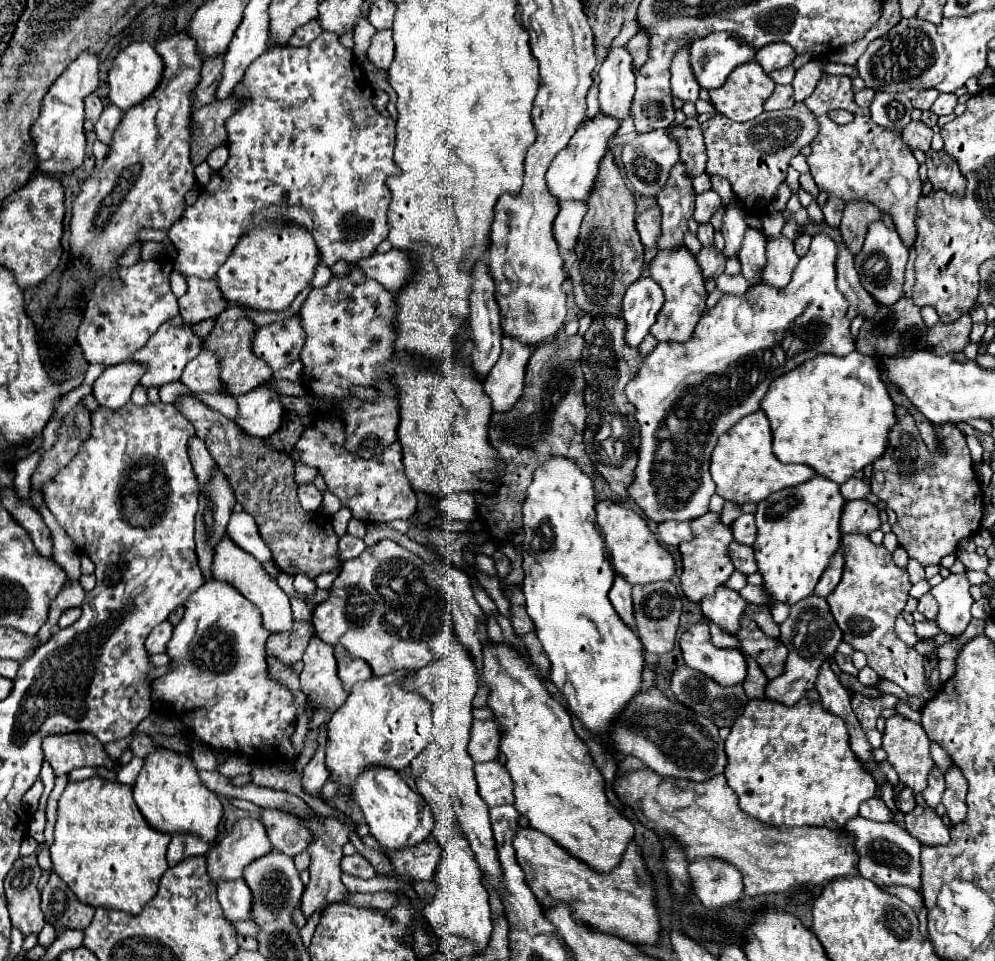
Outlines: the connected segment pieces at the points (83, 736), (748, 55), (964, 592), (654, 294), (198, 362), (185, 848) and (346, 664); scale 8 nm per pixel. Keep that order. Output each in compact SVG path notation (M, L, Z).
M87 732L49 736L43 740L43 754L55 776L69 774L81 766L105 766L109 770L119 766L119 762L109 758L103 744Z
M715 32L691 44L691 70L695 80L699 80L699 86L711 90L723 86L731 70L749 62L753 56L755 50L747 44L725 32Z
M949 574L939 586L931 588L931 594L939 602L937 624L945 634L963 634L971 622L969 580L965 574Z
M639 278L627 288L621 306L627 346L637 348L641 344L641 340L649 334L649 328L655 324L655 316L661 310L661 306L663 290L653 278Z
M201 350L201 354L187 364L181 382L193 392L215 392L223 394L223 384L219 380L219 358L213 352Z
M175 834L169 842L167 862L169 866L177 866L181 860L189 856L203 856L211 846L207 842L199 842L199 838L191 834Z
M335 646L335 658L339 664L339 678L343 682L343 690L351 692L351 688L357 682L365 682L373 676L367 662L355 658L353 654L347 654L347 650L343 650L343 646Z

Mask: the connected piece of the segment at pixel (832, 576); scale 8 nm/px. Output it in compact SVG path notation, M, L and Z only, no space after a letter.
M839 548L839 554L831 558L831 566L827 566L827 570L823 572L819 584L815 586L815 594L829 596L835 590L835 586L839 584L841 574L843 574L843 548Z

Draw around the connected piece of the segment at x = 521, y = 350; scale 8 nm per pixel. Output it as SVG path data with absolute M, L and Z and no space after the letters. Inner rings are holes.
M505 336L501 340L501 346L501 358L483 382L483 390L491 400L493 412L511 410L521 398L521 390L525 384L525 366L533 352L531 346L521 344L511 336Z

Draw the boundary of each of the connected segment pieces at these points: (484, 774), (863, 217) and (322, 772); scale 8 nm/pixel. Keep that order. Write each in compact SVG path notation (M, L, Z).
M497 760L475 764L475 778L479 786L479 796L487 802L487 806L513 804L511 776Z
M863 200L847 202L839 230L851 254L857 254L861 250L867 234L867 226L875 220L881 220L881 210L877 206L871 206L869 202L863 202Z
M323 726L321 732L319 732L319 748L317 748L315 756L311 758L311 762L305 766L303 778L301 778L305 794L311 794L311 796L321 794L321 788L323 788L325 780L329 778L329 770L325 766L325 752L323 752L325 750L325 740L327 740L327 730Z

